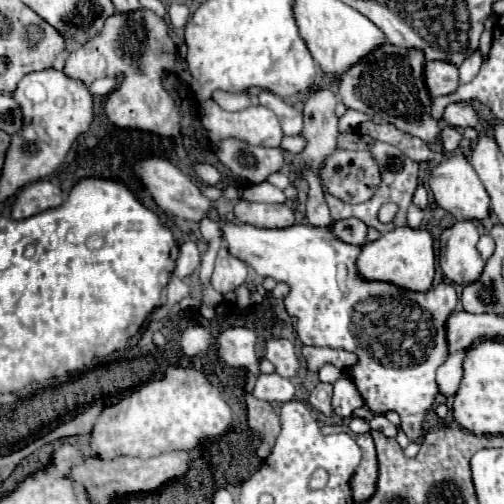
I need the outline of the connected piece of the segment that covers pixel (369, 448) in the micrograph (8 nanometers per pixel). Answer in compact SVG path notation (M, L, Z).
M369 433L359 435L359 445L365 453L365 465L359 465L357 475L353 477L353 499L355 503L365 503L367 499L371 499L371 495L375 495L375 479L379 475L379 467L377 467L377 453L375 453L375 445Z

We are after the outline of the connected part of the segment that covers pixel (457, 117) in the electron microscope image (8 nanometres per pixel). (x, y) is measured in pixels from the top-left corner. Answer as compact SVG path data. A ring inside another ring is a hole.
M453 103L453 105L447 105L443 111L443 121L459 129L475 127L477 119L479 119L479 113L473 103Z

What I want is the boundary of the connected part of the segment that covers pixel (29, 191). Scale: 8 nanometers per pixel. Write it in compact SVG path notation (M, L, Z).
M35 181L21 189L21 193L13 203L11 217L27 219L45 209L59 207L61 203L63 203L63 191L59 185L53 185L51 181Z

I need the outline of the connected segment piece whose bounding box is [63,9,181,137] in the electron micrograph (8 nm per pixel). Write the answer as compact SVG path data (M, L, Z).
M149 9L133 13L115 13L103 25L103 31L71 53L65 73L73 79L93 83L99 77L121 77L115 91L107 95L107 117L117 127L141 129L165 137L179 137L181 113L169 91L163 87L163 73L177 67L177 45L171 39L167 21Z

